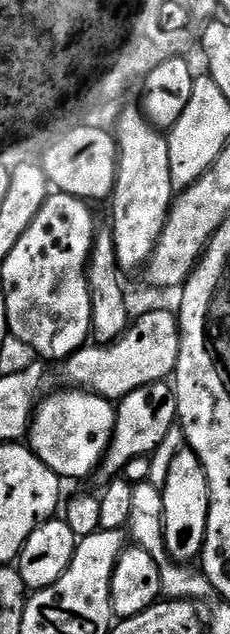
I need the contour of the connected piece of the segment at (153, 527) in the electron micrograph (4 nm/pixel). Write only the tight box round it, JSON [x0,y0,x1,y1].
[128,424,211,601]

